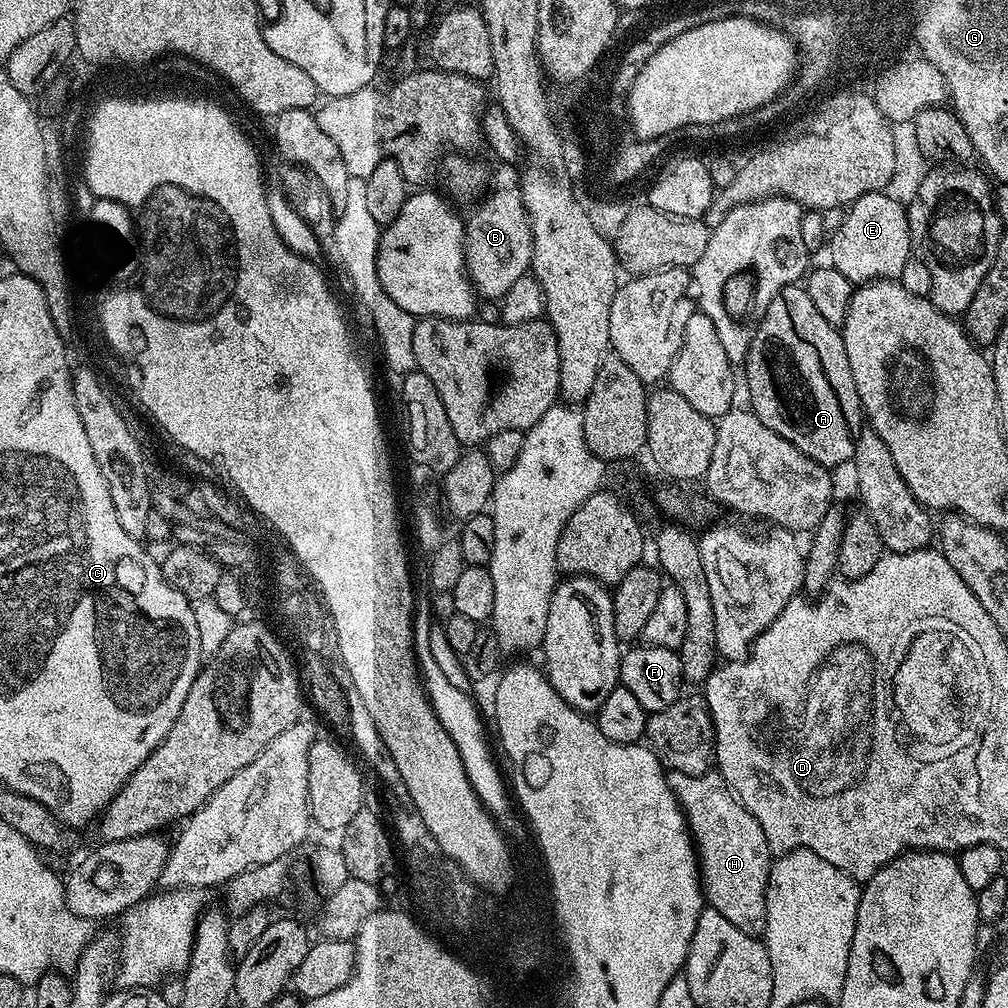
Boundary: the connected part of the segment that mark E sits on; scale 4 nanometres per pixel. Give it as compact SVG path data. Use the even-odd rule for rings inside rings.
M884 190L867 192L856 197L856 201L843 213L843 220L838 228L831 233L830 244L831 240L831 267L836 268L838 274L844 275L854 286L871 284L874 280L899 281L902 266L906 266L906 262L914 254L912 251L912 235L908 225L908 209L893 198L888 197Z

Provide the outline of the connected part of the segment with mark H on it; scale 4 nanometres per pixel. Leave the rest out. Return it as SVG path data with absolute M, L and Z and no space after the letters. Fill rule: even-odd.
M710 770L701 776L669 771L667 778L676 801L684 810L688 831L694 837L707 903L718 910L718 914L734 922L738 930L751 936L763 933L768 875L774 852L768 847L762 826L758 826L758 818L754 818L754 814L750 814L748 807L730 790L719 771Z

